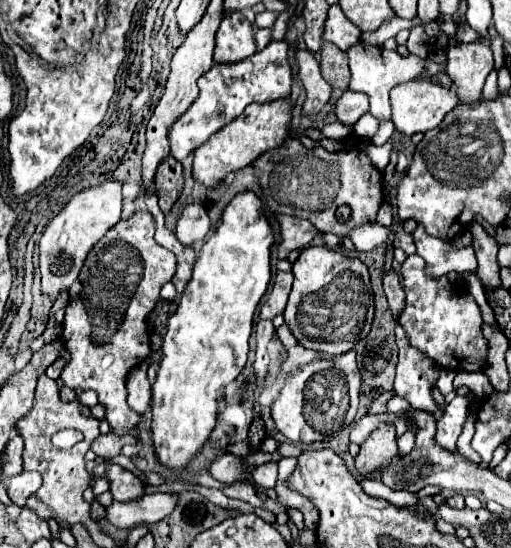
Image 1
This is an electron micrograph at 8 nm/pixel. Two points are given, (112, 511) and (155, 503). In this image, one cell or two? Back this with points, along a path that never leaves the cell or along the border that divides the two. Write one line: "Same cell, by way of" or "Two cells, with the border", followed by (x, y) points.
Same cell, by way of (135, 512)

